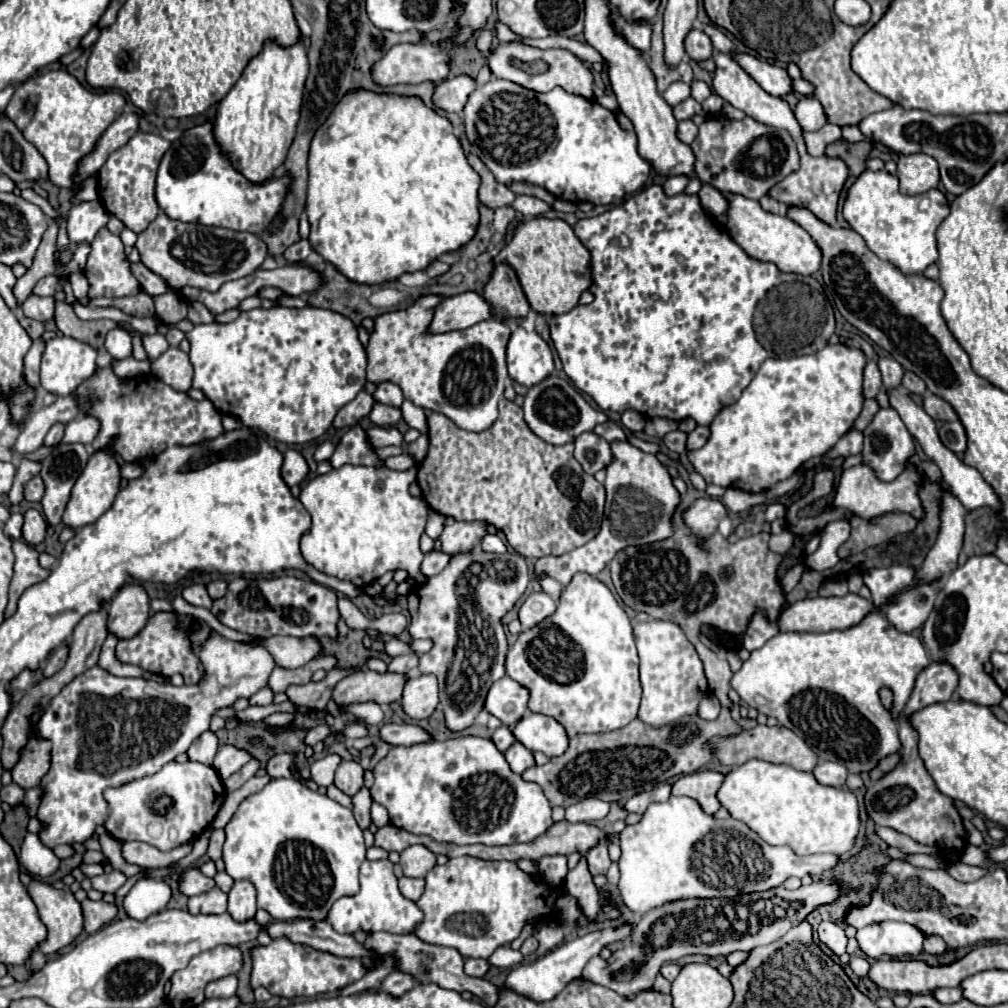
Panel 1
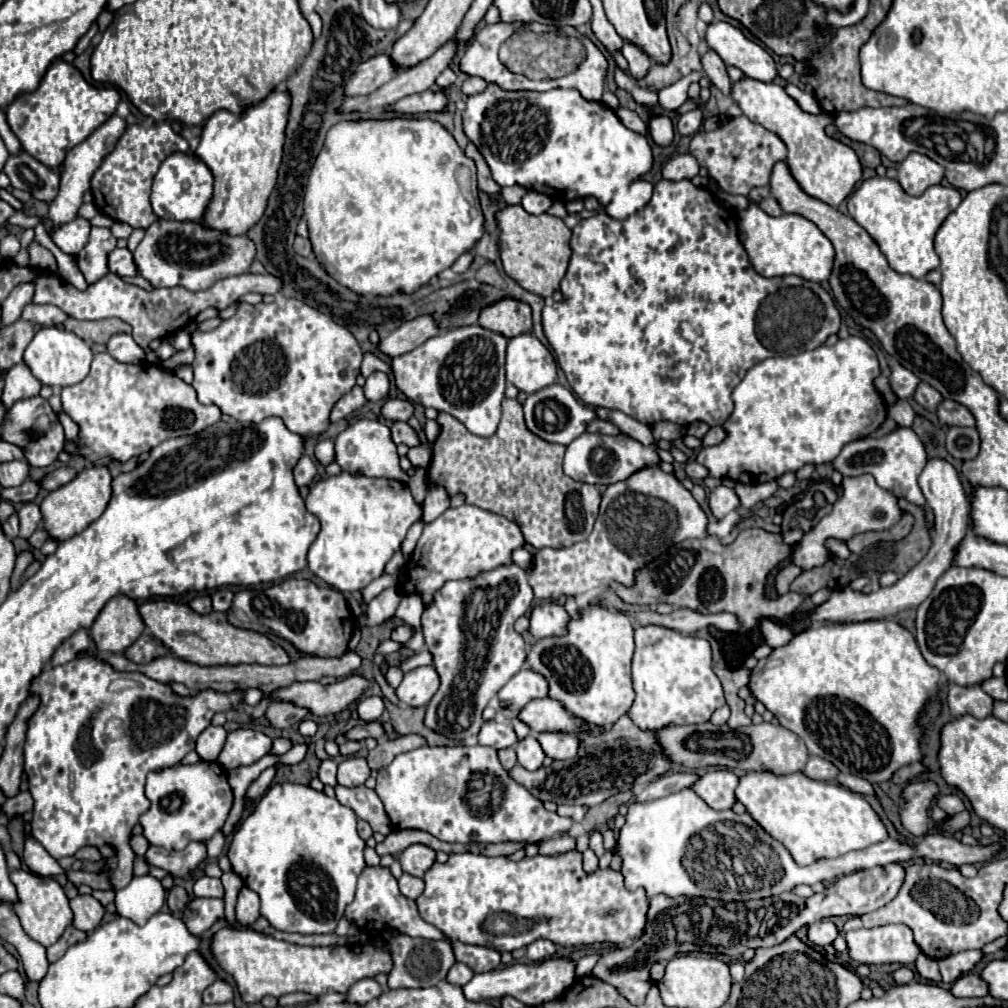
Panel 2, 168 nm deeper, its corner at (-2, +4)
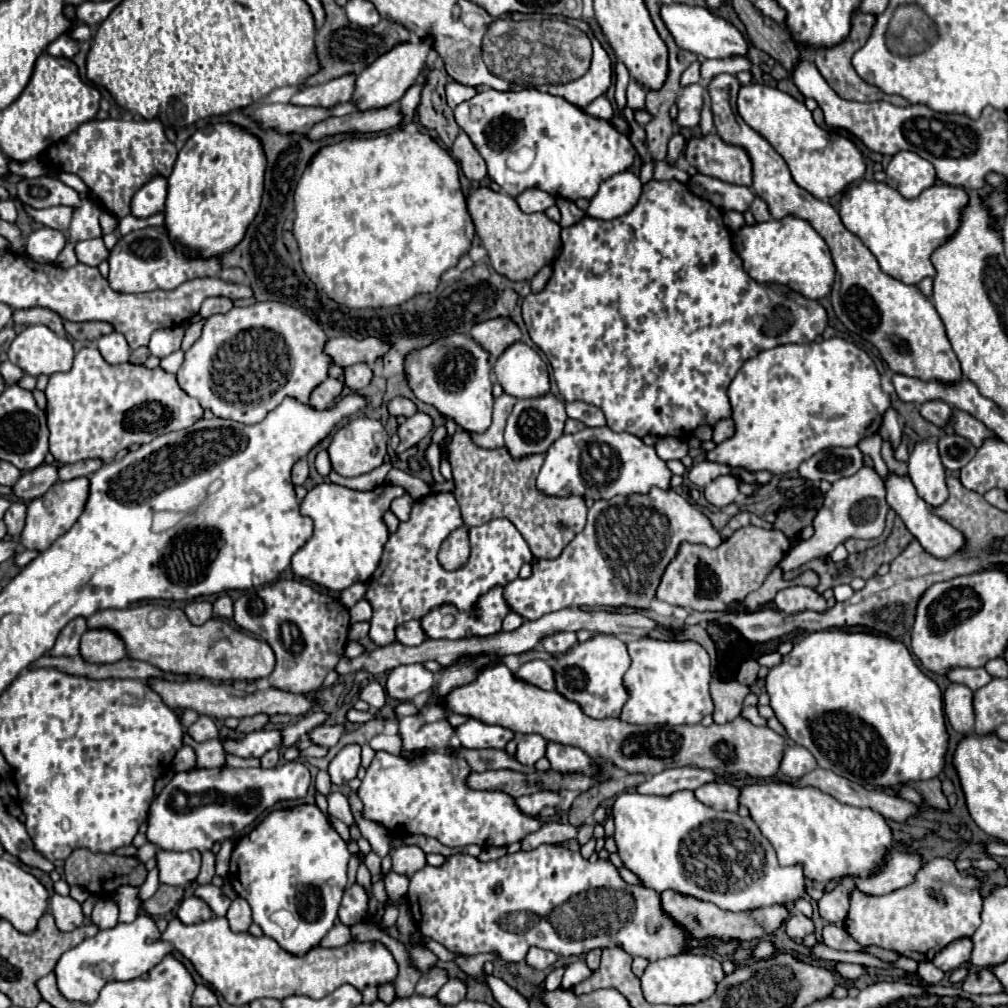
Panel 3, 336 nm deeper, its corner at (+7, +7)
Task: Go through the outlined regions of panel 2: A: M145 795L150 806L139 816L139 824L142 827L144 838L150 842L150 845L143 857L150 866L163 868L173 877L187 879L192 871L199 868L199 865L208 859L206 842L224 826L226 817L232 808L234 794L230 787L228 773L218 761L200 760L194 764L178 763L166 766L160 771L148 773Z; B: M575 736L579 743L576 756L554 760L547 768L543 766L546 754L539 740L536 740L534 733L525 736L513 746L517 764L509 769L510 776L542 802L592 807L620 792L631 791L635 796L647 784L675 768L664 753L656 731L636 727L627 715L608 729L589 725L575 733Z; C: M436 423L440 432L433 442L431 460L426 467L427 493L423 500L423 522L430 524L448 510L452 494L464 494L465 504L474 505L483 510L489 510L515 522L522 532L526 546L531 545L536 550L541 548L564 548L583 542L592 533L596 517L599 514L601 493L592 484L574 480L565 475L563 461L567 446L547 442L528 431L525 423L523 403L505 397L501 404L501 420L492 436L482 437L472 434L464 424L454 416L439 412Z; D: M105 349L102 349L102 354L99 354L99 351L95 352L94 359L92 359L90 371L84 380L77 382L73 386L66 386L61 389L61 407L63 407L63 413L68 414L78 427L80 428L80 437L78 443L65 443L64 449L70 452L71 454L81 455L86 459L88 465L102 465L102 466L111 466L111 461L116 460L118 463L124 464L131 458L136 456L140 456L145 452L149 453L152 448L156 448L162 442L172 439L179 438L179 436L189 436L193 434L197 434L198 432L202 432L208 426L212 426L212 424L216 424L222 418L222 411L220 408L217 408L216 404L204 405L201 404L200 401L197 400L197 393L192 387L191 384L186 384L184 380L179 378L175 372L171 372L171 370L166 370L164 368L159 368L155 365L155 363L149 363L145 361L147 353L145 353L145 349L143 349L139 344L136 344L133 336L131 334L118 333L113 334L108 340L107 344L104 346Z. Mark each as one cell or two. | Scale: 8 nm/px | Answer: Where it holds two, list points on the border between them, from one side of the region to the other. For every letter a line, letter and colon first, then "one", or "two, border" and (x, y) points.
A: two, border (205, 843), (192, 840), (179, 850), (168, 850), (161, 846), (150, 845)
B: two, border (517, 764), (531, 770), (542, 766)
C: two, border (428, 486), (442, 486), (451, 494)
D: two, border (105, 348), (108, 353), (119, 361), (128, 363), (144, 361)

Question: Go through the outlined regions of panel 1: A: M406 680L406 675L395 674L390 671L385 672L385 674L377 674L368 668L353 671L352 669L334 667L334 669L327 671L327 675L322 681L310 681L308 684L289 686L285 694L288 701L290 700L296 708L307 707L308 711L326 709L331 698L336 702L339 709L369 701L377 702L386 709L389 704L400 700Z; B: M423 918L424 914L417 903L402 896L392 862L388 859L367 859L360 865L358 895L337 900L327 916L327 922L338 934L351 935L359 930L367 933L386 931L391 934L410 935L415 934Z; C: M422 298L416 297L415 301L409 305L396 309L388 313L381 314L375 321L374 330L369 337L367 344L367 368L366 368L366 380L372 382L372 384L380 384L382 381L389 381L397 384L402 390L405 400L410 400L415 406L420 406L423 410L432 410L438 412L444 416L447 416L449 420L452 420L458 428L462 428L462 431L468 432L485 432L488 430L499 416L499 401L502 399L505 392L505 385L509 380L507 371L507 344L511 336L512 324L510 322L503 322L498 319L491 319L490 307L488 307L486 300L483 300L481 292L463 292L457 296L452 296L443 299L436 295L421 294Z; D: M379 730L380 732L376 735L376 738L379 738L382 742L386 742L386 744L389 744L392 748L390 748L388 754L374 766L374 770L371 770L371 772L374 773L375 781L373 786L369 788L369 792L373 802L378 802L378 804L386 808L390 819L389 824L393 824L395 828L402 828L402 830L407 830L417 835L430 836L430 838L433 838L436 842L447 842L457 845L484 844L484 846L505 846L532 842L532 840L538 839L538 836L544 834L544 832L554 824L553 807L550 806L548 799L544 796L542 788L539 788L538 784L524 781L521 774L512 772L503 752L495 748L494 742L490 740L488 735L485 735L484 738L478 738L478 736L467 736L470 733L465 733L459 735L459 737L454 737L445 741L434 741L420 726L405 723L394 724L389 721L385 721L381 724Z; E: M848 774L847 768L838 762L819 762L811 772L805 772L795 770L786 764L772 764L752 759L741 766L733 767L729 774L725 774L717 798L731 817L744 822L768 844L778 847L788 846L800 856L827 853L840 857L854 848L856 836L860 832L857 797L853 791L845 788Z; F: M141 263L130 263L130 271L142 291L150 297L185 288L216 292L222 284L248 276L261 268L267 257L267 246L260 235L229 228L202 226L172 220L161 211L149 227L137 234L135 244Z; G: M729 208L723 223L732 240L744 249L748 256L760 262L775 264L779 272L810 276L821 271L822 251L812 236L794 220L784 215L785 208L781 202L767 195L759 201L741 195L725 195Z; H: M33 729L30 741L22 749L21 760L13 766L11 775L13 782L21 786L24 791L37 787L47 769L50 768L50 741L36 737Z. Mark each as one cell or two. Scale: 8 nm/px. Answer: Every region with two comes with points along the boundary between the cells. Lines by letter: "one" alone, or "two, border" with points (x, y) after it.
A: two, border (353, 671), (343, 676), (333, 686), (330, 690), (331, 697)
B: one
C: two, border (443, 299), (433, 308), (427, 325), (431, 333), (464, 329), (483, 319), (490, 319)
D: two, border (431, 740), (411, 745), (392, 747)
E: two, border (812, 771), (811, 774), (820, 783), (842, 786), (844, 788)
F: two, border (141, 263), (156, 274), (171, 290)
G: two, border (759, 201), (759, 204), (766, 211), (783, 214)
H: one

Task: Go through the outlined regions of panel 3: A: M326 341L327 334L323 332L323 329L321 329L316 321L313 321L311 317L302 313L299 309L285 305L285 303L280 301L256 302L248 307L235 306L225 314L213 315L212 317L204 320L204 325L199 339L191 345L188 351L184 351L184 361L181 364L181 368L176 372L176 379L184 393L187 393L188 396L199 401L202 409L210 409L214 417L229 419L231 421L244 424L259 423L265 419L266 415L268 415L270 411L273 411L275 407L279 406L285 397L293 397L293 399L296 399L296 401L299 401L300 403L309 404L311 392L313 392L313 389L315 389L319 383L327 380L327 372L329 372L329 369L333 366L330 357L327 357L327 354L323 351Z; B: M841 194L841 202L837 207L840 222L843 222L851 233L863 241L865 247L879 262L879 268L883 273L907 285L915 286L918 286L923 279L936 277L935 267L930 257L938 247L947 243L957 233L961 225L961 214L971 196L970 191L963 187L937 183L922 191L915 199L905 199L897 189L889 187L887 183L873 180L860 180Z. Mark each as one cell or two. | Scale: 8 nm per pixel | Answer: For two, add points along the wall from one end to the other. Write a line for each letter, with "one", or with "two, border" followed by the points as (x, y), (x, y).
A: one
B: one

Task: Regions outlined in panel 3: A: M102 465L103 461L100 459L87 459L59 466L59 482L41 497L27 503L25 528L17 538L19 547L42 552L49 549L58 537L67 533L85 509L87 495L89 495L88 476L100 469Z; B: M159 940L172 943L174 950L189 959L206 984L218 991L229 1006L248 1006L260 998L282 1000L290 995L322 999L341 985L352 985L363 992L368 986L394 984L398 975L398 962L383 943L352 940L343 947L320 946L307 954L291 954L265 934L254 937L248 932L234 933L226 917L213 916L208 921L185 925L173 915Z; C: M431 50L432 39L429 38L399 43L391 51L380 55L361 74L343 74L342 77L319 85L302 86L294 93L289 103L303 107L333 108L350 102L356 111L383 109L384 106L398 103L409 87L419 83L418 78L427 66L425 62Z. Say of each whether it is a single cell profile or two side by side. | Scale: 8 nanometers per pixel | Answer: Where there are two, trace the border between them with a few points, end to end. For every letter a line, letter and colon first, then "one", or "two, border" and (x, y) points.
A: two, border (87, 477), (78, 476), (59, 482)
B: one
C: two, border (357, 75), (354, 89), (350, 102)

